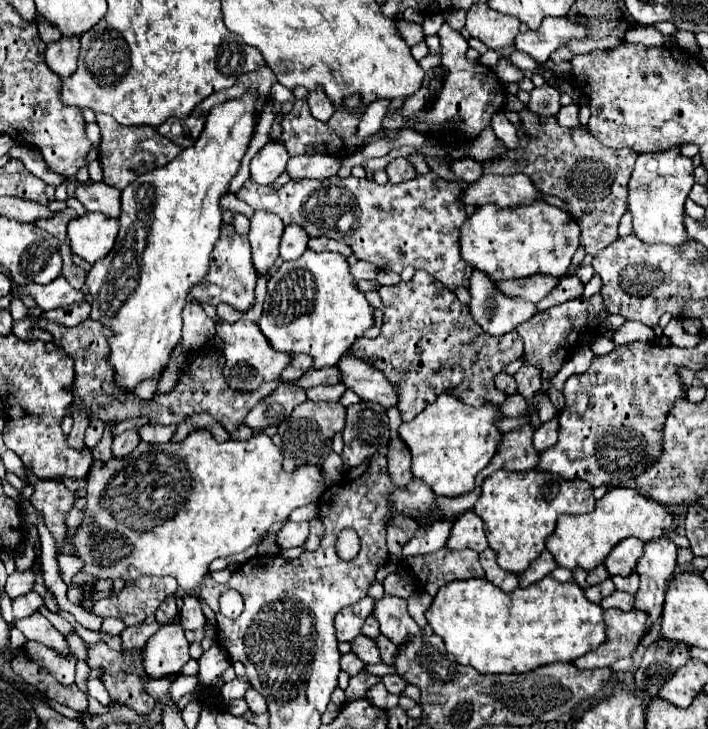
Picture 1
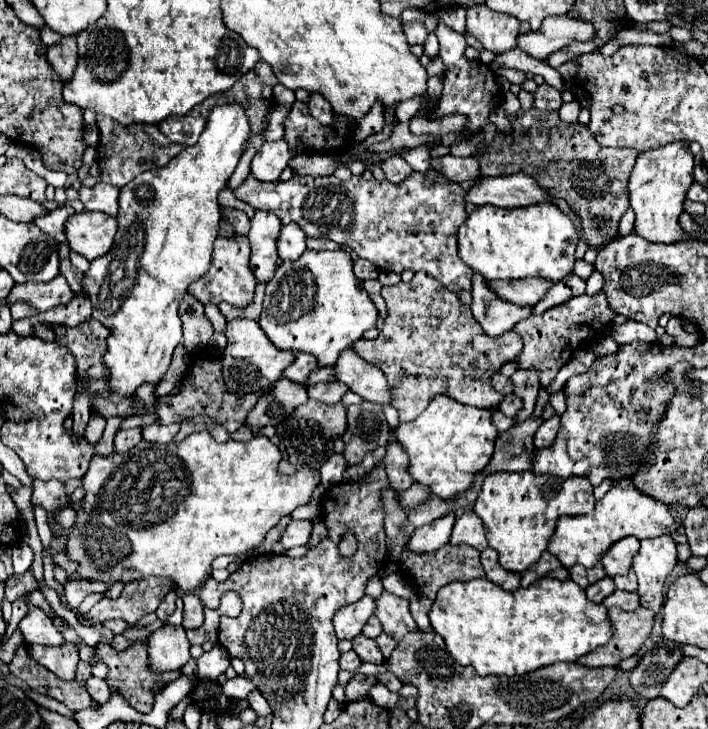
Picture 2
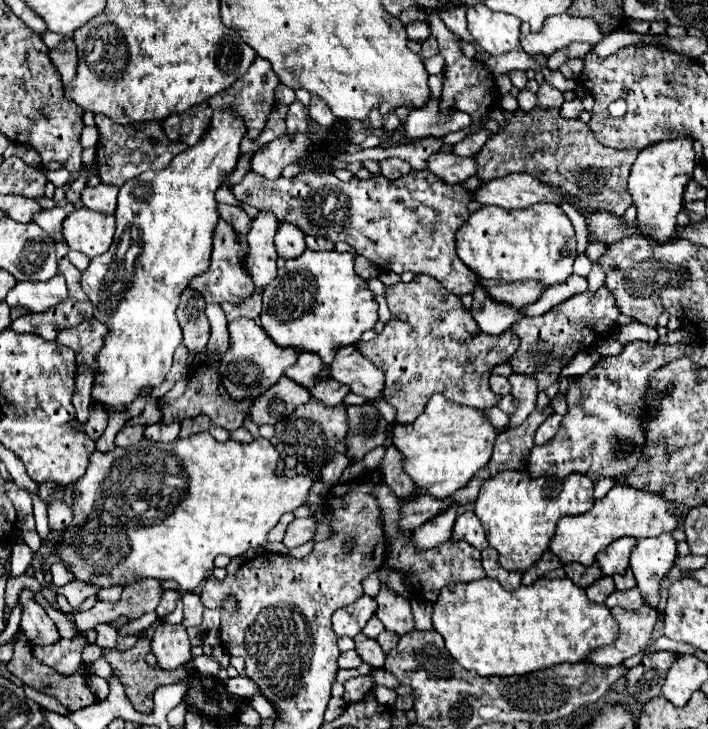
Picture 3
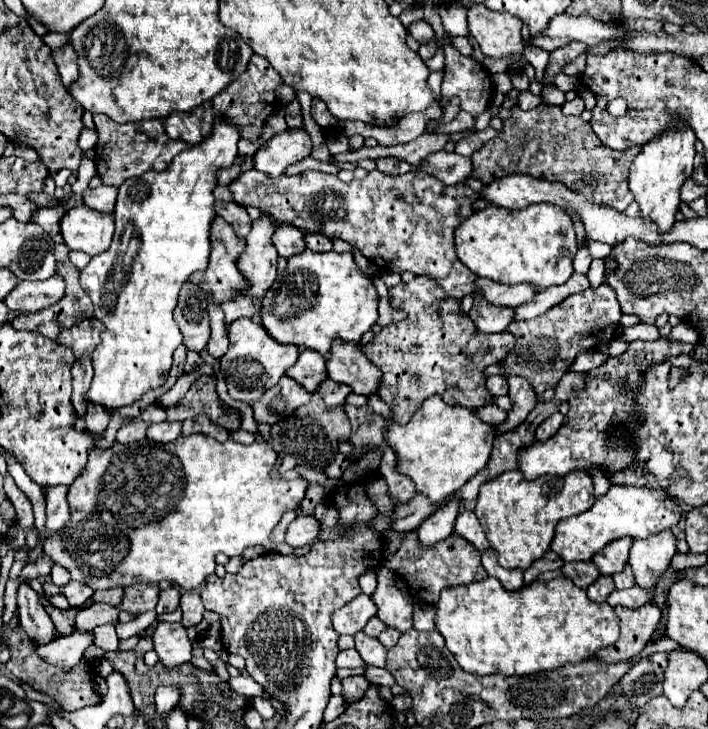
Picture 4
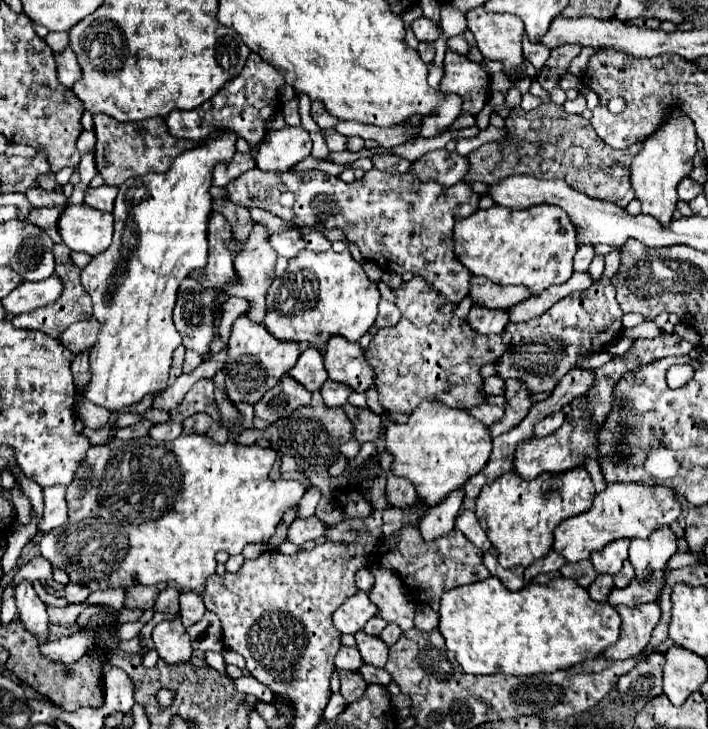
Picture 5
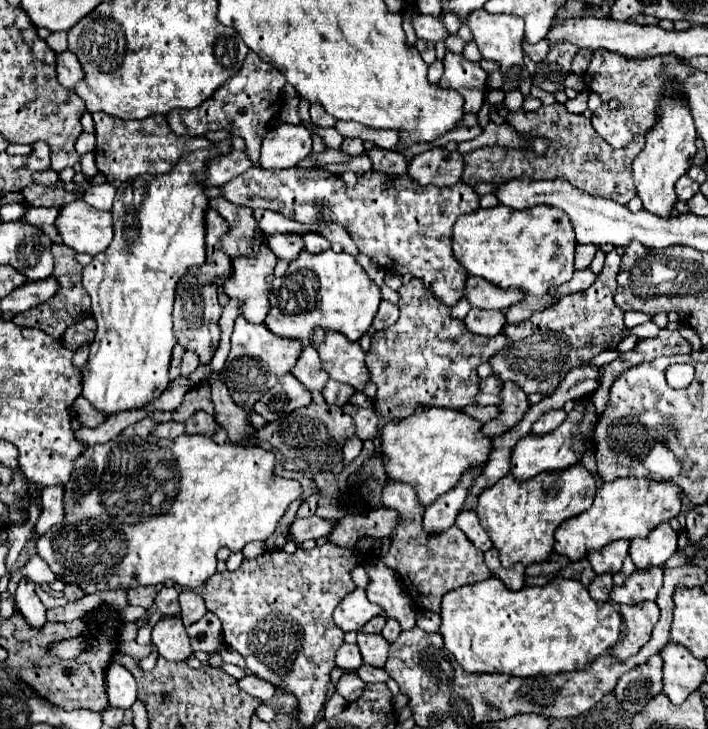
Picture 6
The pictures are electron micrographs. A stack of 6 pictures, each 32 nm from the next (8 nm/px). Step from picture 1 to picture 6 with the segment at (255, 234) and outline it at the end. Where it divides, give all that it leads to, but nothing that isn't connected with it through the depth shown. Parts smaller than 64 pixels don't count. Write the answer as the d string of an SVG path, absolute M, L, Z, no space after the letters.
M262 230L256 234L256 240L260 242L260 248L254 256L236 256L232 260L232 278L226 280L226 284L222 284L224 294L228 298L238 298L244 302L244 306L240 308L240 314L250 320L250 322L264 322L266 312L270 308L268 304L268 294L270 294L270 284L274 280L274 266L276 266L276 256L274 252L268 248Z

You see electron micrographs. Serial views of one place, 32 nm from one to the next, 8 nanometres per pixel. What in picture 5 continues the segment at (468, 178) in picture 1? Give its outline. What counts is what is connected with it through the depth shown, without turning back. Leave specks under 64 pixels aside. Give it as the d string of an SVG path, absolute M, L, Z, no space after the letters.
M434 150L422 156L412 164L412 172L418 172L422 180L438 180L444 186L458 184L458 180L464 180L464 174L468 170L468 158L460 156L458 152L448 150Z

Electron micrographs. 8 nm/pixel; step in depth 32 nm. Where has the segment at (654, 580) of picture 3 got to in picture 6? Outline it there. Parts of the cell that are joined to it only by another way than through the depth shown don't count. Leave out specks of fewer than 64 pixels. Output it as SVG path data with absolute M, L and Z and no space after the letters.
M660 524L646 538L634 538L630 542L630 558L636 570L646 570L654 566L662 568L664 562L676 552L676 542L678 536L670 528L670 524Z

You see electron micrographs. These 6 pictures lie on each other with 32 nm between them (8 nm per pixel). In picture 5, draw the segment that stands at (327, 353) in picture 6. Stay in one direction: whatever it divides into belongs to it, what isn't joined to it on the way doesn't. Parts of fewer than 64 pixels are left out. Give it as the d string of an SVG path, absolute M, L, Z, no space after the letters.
M334 338L322 354L328 378L350 386L354 392L366 392L374 386L374 368L366 362L364 350L358 342Z

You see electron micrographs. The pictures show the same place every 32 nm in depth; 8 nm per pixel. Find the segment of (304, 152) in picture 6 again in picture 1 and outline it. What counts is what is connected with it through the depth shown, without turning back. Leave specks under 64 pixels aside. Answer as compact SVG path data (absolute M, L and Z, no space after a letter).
M268 142L256 152L250 162L250 178L256 184L272 184L286 170L286 148L276 142Z

